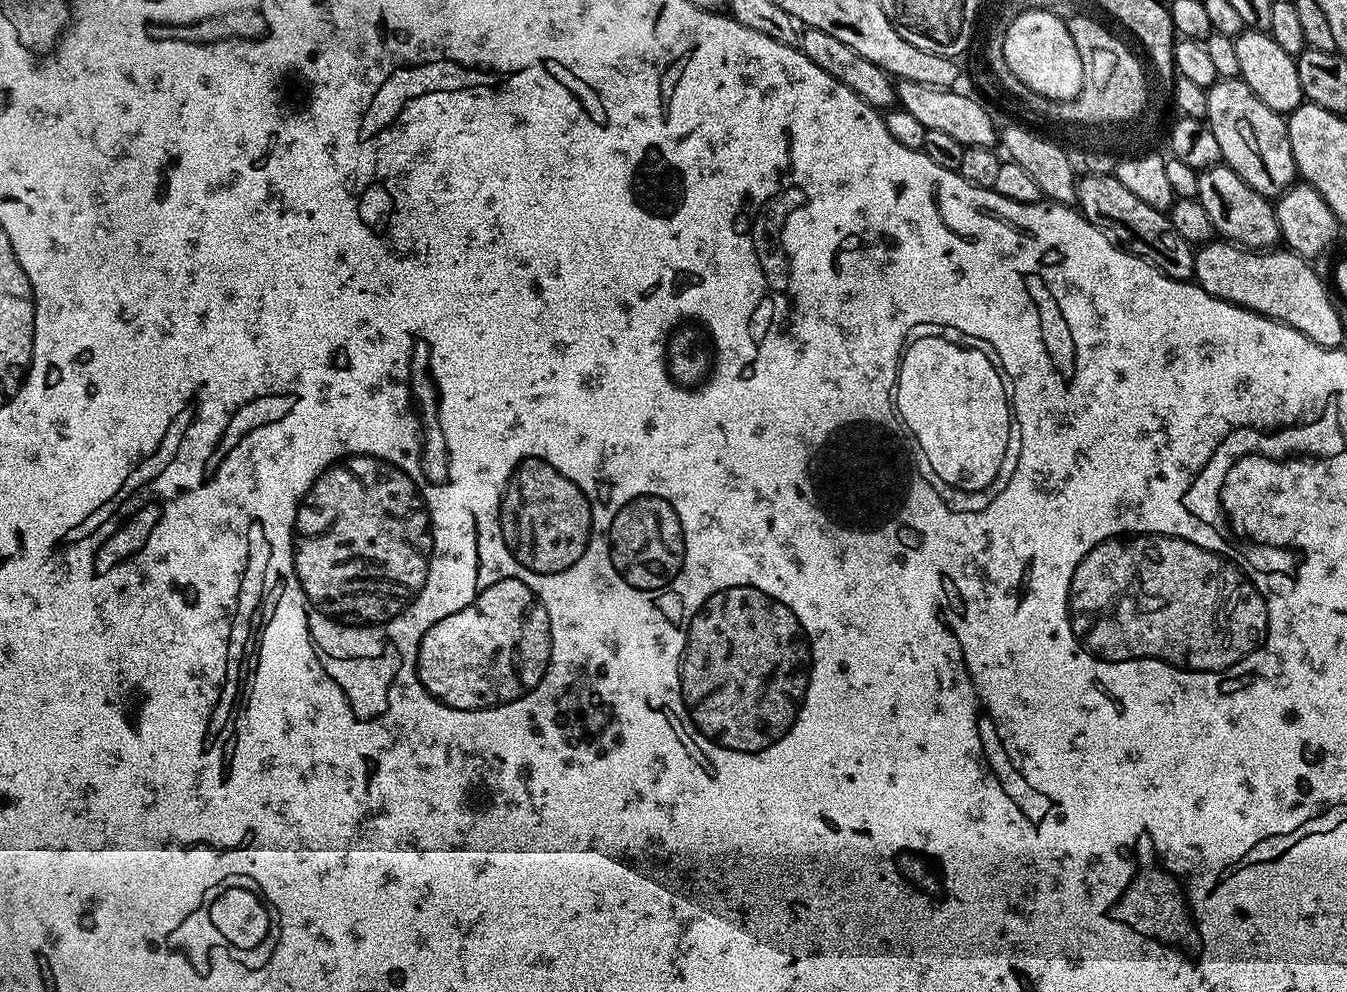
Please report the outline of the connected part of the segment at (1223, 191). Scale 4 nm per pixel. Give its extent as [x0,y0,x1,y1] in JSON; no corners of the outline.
[1198,166,1281,250]

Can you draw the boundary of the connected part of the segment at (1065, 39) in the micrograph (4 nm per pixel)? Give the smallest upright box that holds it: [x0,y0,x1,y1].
[1004,9,1083,100]

